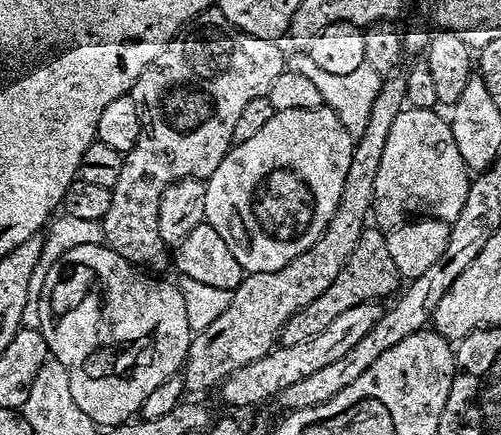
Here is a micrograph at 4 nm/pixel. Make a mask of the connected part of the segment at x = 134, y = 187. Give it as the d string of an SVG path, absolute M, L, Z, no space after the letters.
M222 25L194 26L187 28L192 30L184 29L167 41L161 52L157 52L157 56L153 56L151 63L143 69L141 76L137 76L129 91L139 121L137 144L133 144L131 151L123 155L121 174L117 176L115 185L110 187L109 208L103 213L101 227L102 241L107 247L139 268L163 266L169 262L168 247L157 228L156 208L160 192L177 179L206 180L231 149L231 129L236 129L244 107L260 97L273 76L285 68L285 58L283 62L278 41L232 32Z

